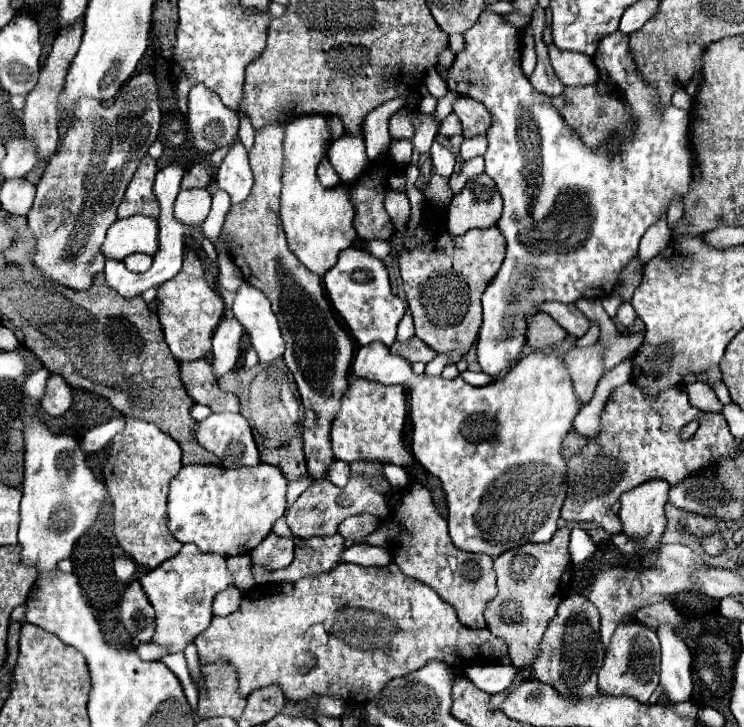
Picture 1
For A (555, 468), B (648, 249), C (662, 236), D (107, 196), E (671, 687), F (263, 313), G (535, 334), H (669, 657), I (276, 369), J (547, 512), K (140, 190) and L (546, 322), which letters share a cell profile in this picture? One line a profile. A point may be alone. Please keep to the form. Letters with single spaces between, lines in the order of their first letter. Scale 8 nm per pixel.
A J
B C
D
E H
F
G L
I
K

